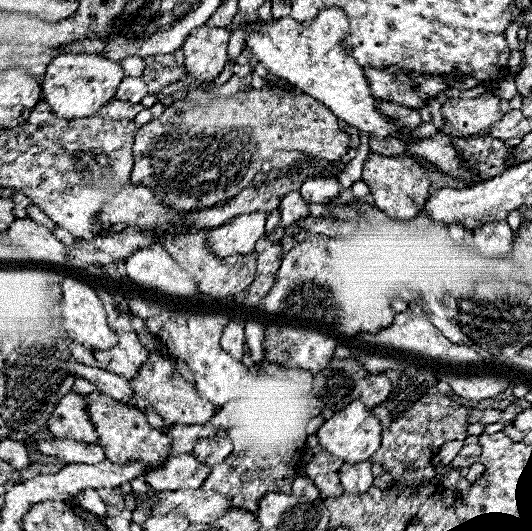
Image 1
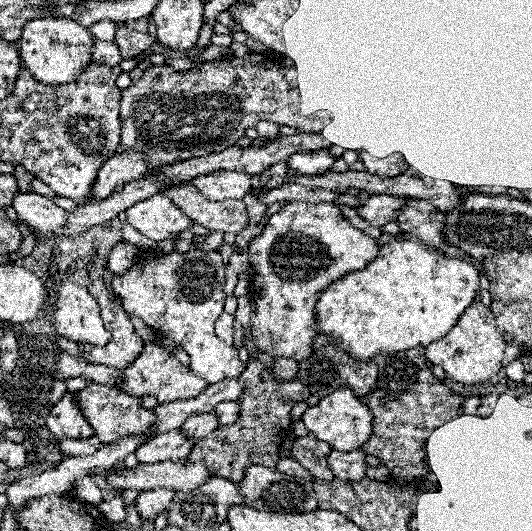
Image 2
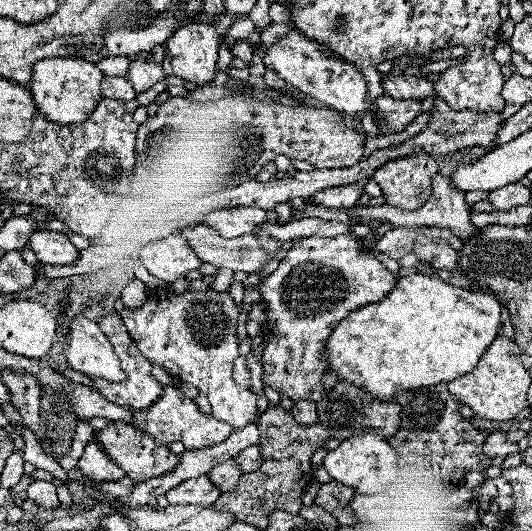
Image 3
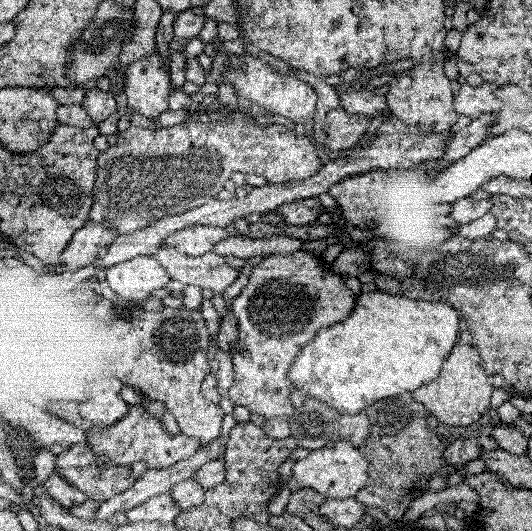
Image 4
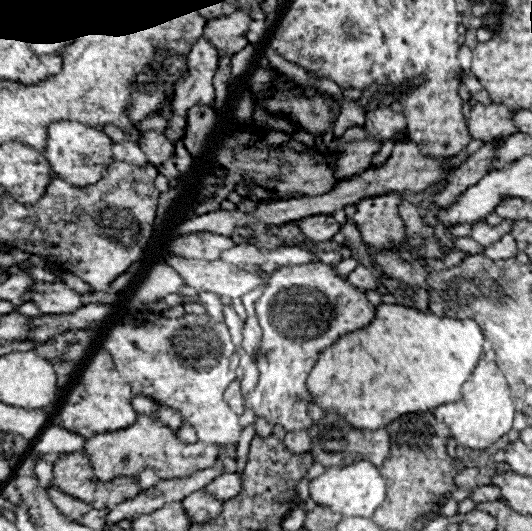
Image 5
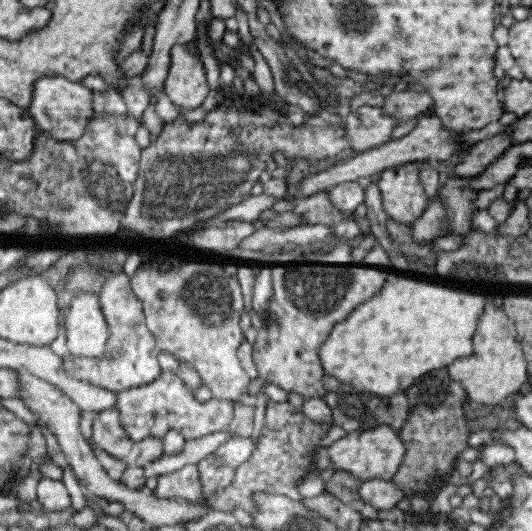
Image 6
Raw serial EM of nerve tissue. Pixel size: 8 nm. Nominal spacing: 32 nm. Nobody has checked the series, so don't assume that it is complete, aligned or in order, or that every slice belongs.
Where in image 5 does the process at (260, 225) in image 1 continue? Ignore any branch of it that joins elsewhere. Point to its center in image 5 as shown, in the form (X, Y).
(205, 246)

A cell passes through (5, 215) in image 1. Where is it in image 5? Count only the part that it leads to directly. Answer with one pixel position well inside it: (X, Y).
(16, 289)

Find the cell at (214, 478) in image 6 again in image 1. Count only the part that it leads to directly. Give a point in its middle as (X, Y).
(210, 451)

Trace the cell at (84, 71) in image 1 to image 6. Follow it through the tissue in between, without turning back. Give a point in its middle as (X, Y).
(61, 108)

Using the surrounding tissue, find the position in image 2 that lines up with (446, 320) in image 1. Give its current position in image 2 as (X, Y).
(438, 235)

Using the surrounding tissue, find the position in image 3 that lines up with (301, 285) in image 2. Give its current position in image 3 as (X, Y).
(315, 317)

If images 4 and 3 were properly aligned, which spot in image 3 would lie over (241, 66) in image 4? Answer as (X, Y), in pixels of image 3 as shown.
(289, 50)

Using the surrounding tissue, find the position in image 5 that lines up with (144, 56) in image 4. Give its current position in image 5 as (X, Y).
(201, 99)

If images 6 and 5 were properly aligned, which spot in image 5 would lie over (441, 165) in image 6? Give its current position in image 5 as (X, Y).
(419, 196)

